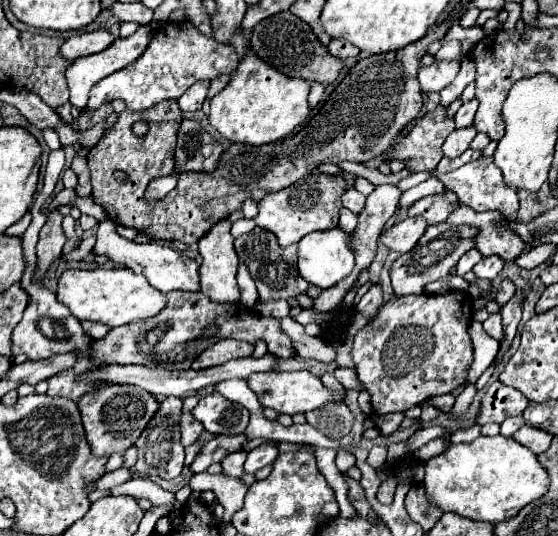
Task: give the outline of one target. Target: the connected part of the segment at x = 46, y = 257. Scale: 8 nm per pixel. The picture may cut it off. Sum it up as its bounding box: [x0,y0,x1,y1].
[36,209,66,275]

